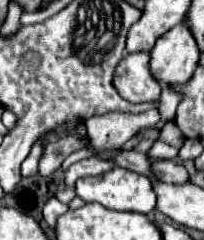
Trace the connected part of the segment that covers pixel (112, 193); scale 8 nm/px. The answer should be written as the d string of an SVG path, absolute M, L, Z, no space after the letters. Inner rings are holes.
M114 167L100 177L84 177L76 181L76 195L86 203L96 201L116 211L152 213L156 207L156 193L146 175Z

